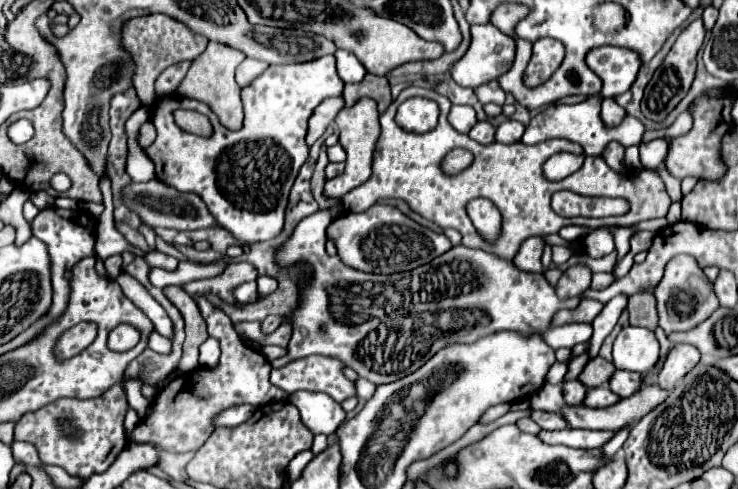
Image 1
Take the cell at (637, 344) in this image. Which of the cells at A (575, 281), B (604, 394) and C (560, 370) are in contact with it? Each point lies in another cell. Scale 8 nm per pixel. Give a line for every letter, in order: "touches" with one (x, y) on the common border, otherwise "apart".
A: apart
B: apart
C: apart

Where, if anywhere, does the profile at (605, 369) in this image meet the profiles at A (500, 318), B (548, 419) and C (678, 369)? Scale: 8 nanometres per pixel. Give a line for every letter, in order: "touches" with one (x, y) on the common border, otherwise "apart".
A: apart
B: apart
C: apart

